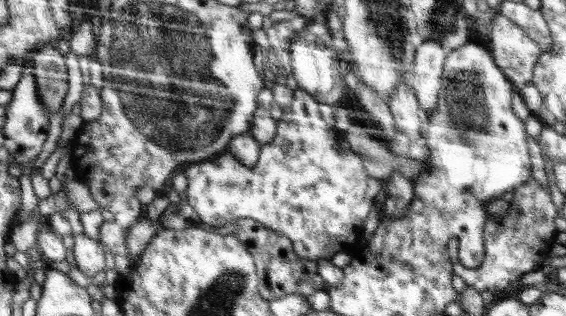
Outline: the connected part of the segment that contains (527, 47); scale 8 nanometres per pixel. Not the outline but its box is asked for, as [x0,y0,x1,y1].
[488,16,541,89]

